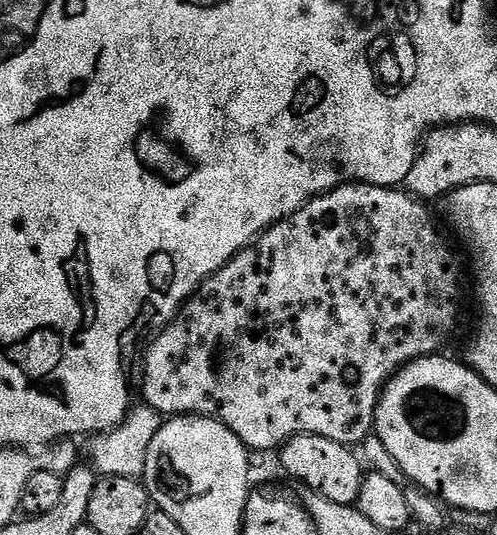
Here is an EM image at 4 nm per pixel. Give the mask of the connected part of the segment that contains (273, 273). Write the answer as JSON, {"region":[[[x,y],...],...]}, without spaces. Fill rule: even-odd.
{"region":[[[348,183],[339,185],[329,192],[321,194],[319,197],[312,197],[311,200],[298,209],[295,213],[291,213],[277,222],[270,225],[263,233],[260,233],[250,245],[246,245],[241,252],[227,261],[223,267],[212,275],[209,279],[205,279],[203,284],[199,286],[195,294],[188,299],[179,309],[179,314],[171,320],[170,323],[163,326],[150,338],[151,346],[147,349],[147,358],[143,361],[143,397],[142,400],[149,406],[157,410],[164,418],[170,419],[180,415],[198,415],[200,417],[212,417],[215,421],[220,421],[225,427],[229,427],[229,431],[233,431],[233,435],[237,435],[237,439],[241,439],[248,450],[255,449],[272,449],[278,450],[284,442],[290,437],[296,437],[302,433],[316,433],[322,437],[333,439],[342,445],[358,446],[360,443],[372,436],[373,426],[375,423],[375,408],[379,406],[379,396],[383,394],[383,386],[390,381],[391,376],[402,369],[403,366],[415,361],[418,357],[430,357],[438,354],[439,349],[451,337],[451,332],[455,329],[455,324],[459,321],[459,265],[455,262],[455,257],[451,254],[451,249],[447,246],[445,238],[439,234],[439,229],[435,226],[435,221],[431,218],[431,213],[426,209],[422,200],[416,199],[410,192],[404,191],[399,187],[388,187],[386,185],[361,185],[358,183]]]}

